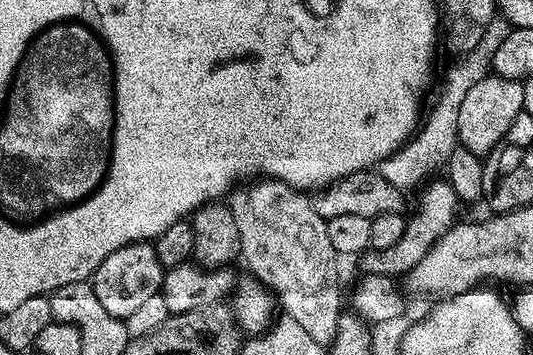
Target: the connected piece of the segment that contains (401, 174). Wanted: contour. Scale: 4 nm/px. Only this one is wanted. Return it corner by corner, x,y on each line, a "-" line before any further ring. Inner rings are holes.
495,16
487,24
481,40
475,44
475,48
472,49
471,53
464,55
460,59
461,64
448,72
441,97
436,100
430,114
428,111
418,132
400,150
393,154
397,157
397,160
391,156
387,158
391,161
391,168
379,168
385,179
402,190
407,190
409,186
421,181
431,172
444,167
444,164
451,156
451,152
459,144
459,107
463,104
464,97
467,96
468,92
471,92
471,88
479,84
480,80
490,77
495,53
504,40
507,39
512,29
511,23
503,16

